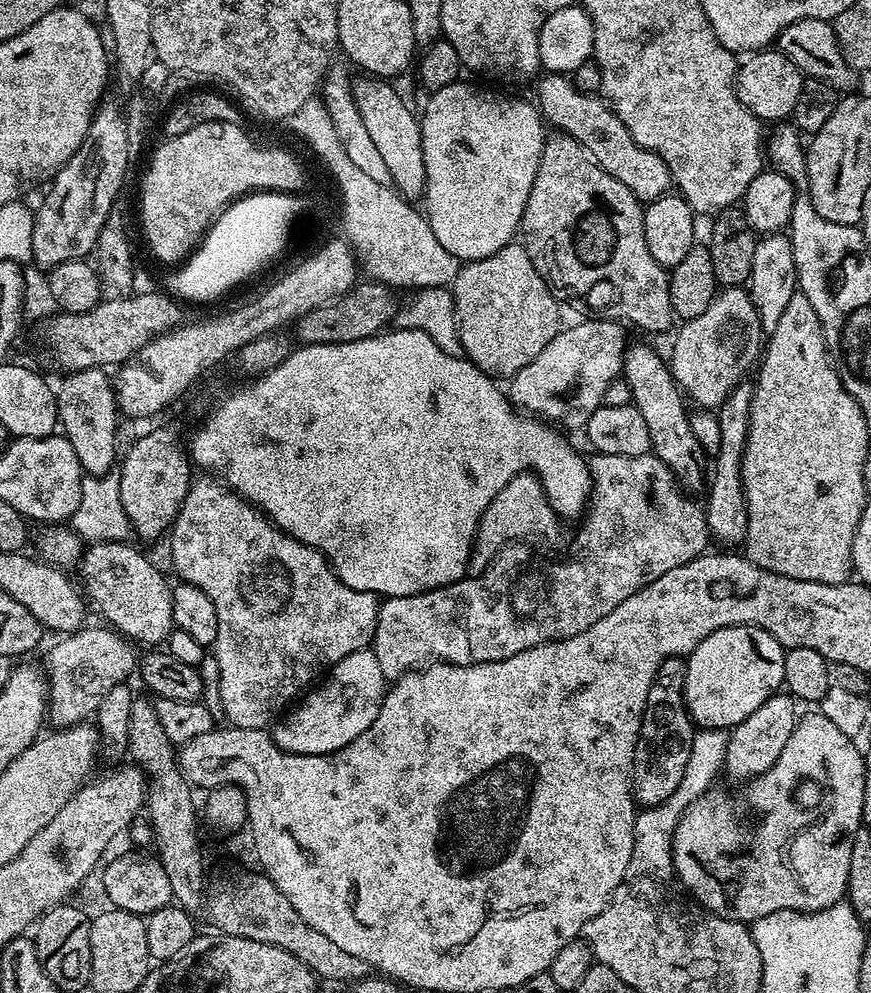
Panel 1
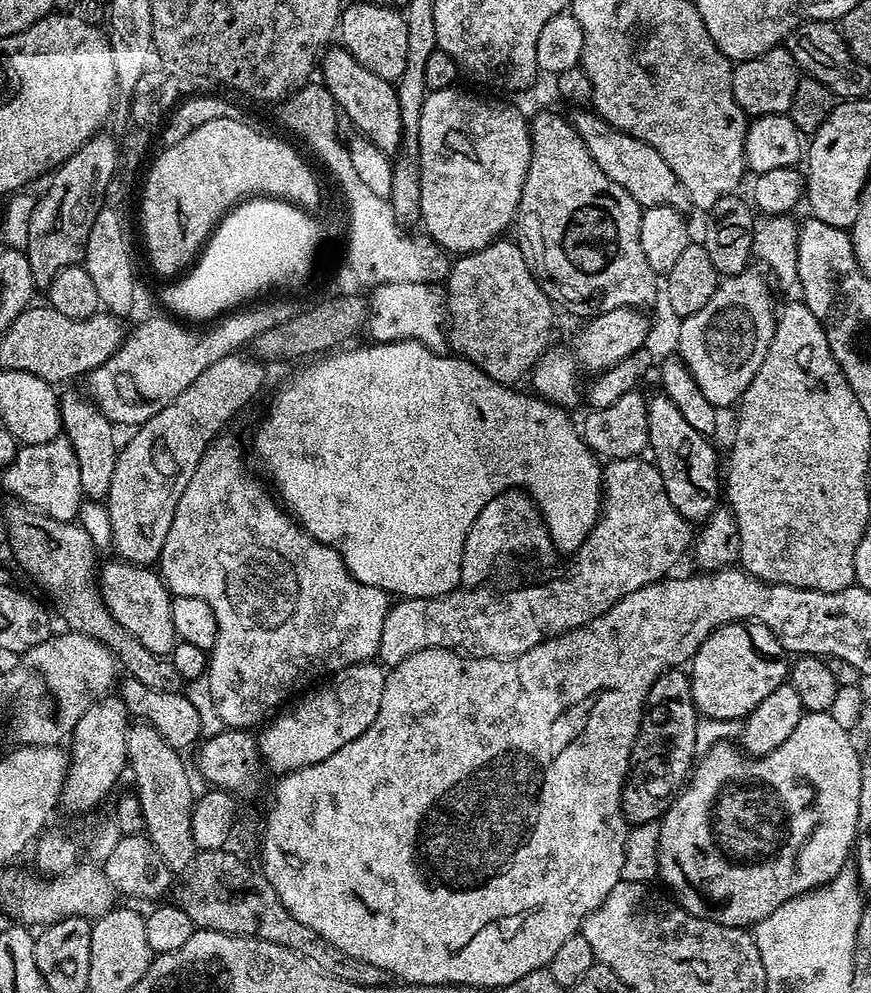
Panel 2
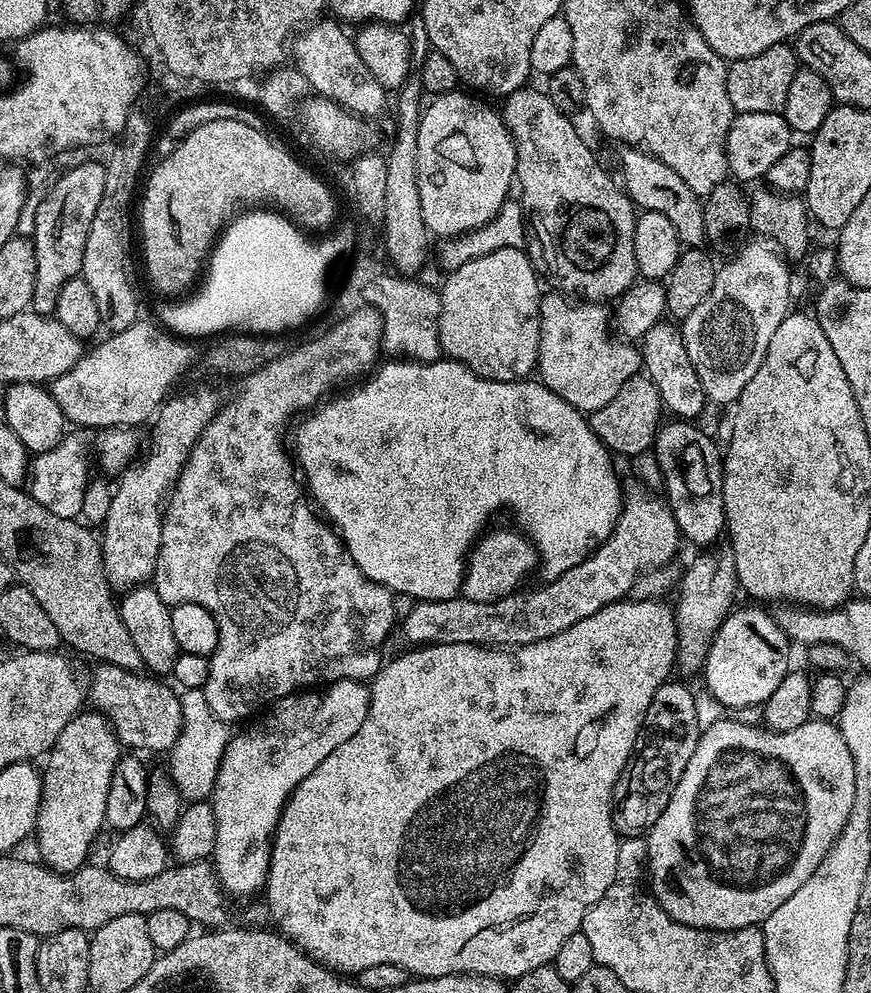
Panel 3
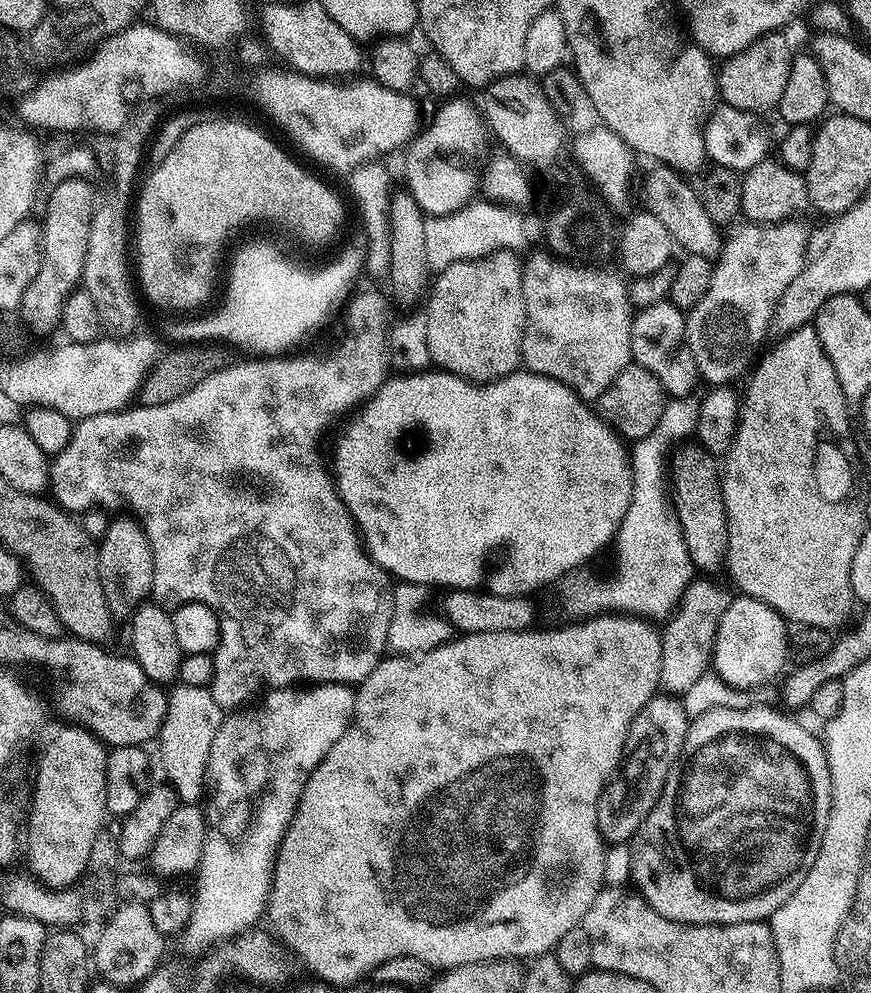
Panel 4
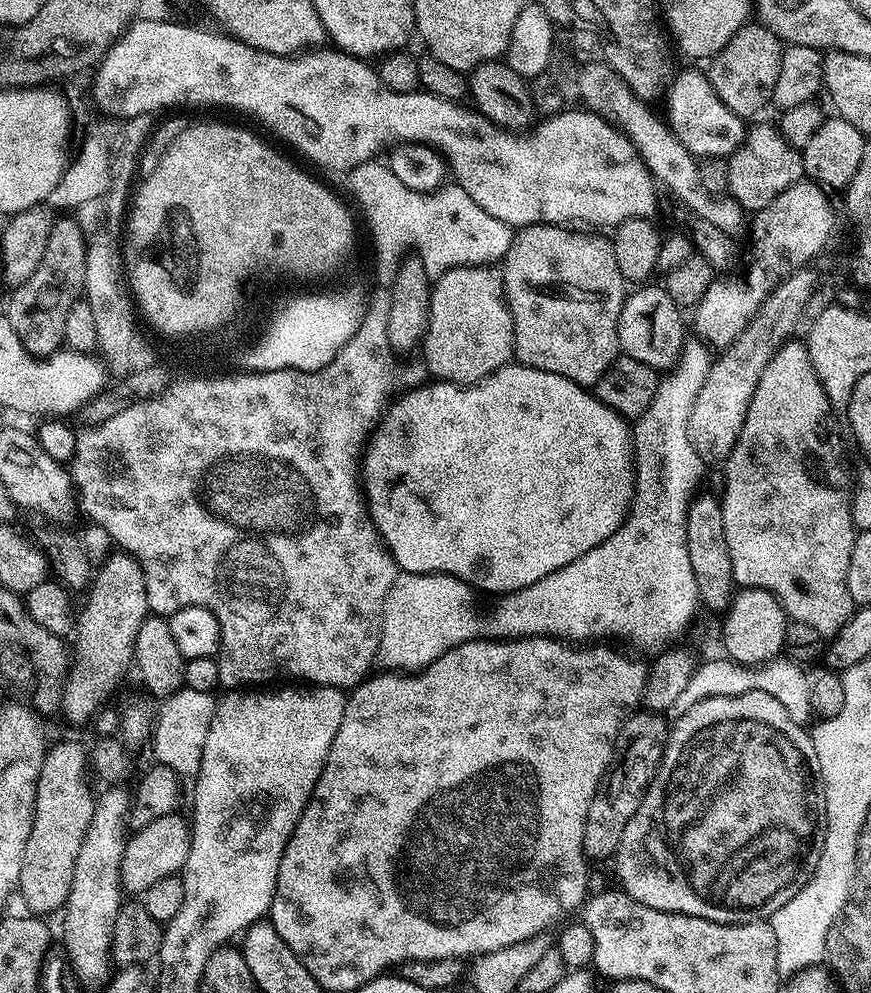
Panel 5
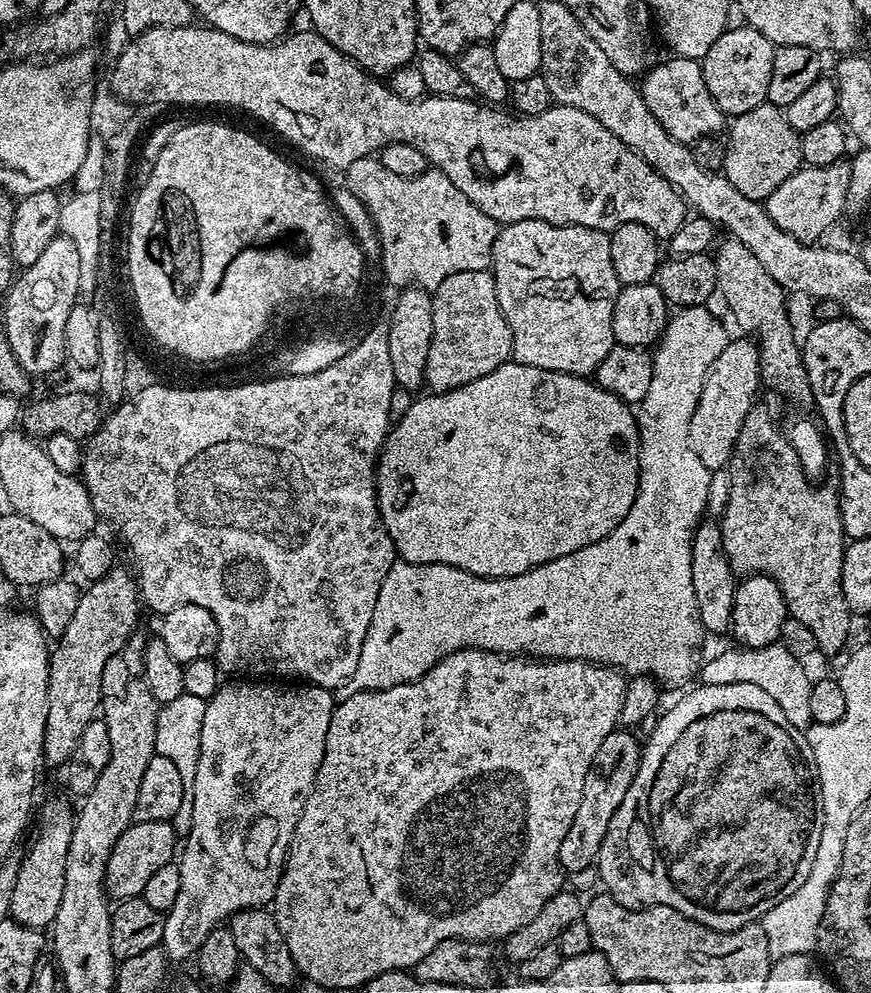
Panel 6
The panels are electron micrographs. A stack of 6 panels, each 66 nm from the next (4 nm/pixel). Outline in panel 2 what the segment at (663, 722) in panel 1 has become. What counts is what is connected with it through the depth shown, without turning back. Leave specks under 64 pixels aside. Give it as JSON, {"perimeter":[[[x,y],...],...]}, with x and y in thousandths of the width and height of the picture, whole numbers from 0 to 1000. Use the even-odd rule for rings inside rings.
{"perimeter":[[[784,672],[766,673],[751,691],[746,691],[739,722],[735,724],[735,734],[721,768],[721,782],[712,797],[712,819],[722,831],[757,827],[776,799],[785,793],[801,761],[800,724],[791,678]]]}

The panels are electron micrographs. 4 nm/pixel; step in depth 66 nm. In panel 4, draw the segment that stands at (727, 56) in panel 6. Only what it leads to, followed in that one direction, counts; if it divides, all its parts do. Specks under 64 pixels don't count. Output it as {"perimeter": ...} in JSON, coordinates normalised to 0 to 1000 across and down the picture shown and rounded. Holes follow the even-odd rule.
{"perimeter":[[[899,31],[885,32],[868,40],[856,50],[835,57],[831,65],[825,65],[822,75],[822,88],[824,97],[832,106],[845,108],[847,111],[869,115],[878,115],[885,111],[894,110],[898,91],[902,91],[902,82],[907,76],[907,62],[912,49],[905,45]]]}

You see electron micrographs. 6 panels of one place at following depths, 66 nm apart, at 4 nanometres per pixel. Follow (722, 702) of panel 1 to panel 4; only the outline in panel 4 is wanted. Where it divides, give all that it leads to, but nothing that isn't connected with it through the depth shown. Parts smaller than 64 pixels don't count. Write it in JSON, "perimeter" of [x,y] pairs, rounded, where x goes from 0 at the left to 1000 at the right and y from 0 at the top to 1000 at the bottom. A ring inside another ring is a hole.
{"perimeter":[[[850,598],[846,601],[846,604],[845,601],[837,603],[834,618],[829,618],[829,626],[824,626],[816,668],[821,680],[842,695],[884,688],[891,680],[894,682],[901,676],[905,657],[907,661],[906,629],[900,621],[868,600]]]}

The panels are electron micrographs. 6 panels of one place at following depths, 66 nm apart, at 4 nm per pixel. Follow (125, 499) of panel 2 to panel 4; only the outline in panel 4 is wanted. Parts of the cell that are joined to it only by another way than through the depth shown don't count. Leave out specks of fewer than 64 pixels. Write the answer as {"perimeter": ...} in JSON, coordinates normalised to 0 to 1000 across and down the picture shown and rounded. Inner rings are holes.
{"perimeter":[[[130,523],[122,538],[113,545],[113,582],[124,612],[133,622],[150,621],[173,601],[177,586],[177,558],[172,554],[170,539],[155,523],[152,524]]]}

